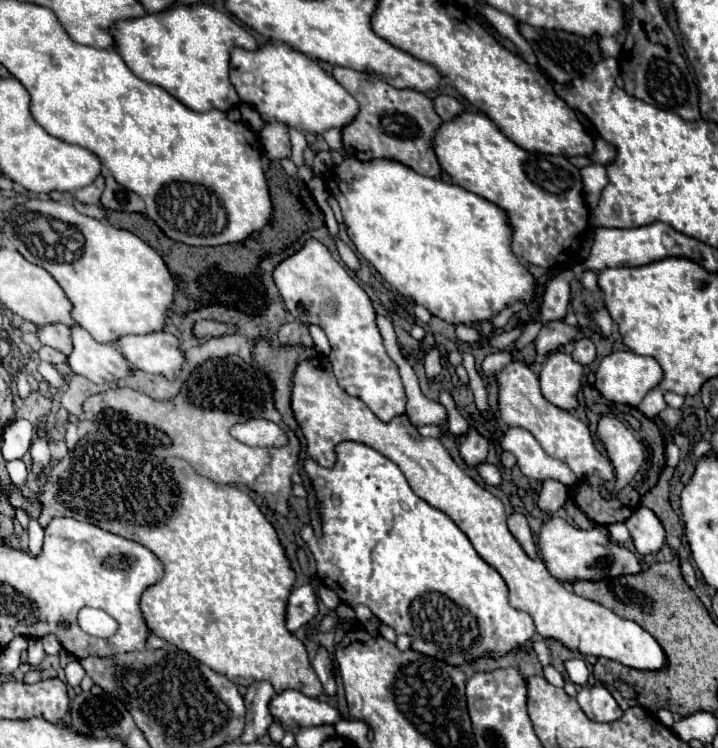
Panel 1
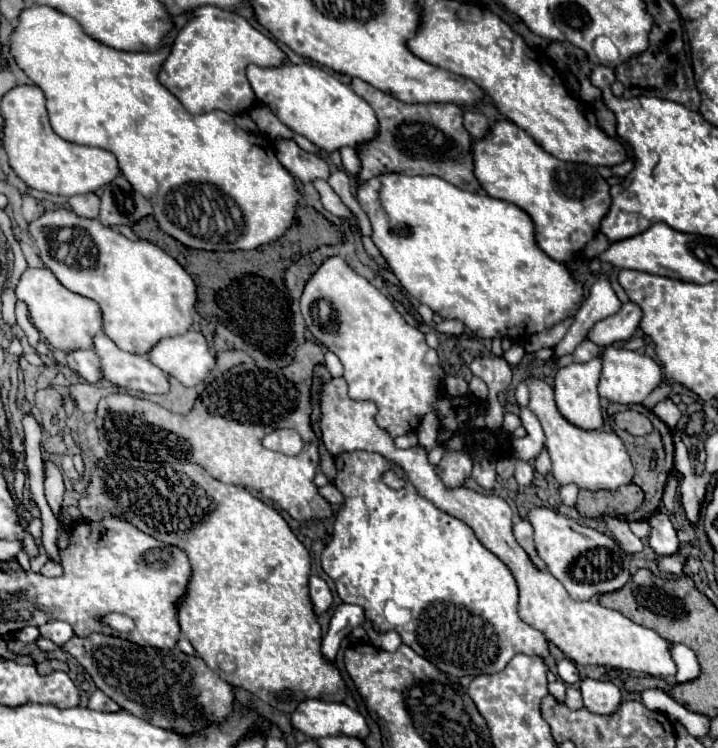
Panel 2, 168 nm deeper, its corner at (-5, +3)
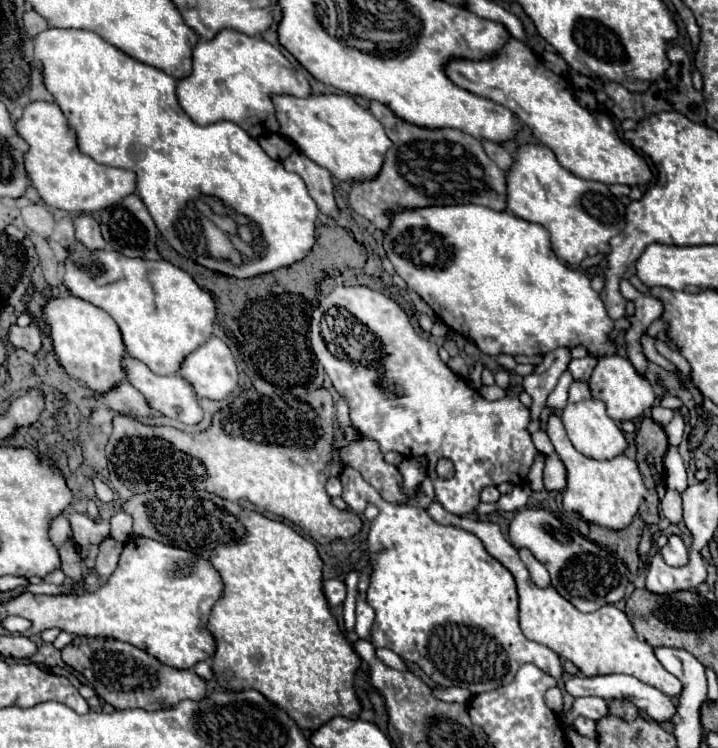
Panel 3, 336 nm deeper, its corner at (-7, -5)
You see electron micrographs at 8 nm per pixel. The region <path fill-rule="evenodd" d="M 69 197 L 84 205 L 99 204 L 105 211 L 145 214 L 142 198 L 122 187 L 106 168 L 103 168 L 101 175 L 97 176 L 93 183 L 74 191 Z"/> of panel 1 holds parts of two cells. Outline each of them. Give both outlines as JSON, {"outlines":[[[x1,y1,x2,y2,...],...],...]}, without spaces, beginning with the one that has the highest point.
{"outlines":[[[103,168,101,174,105,179,105,189,100,196,99,205,105,211,145,214,145,203,141,197,122,187,106,168]],[[101,174,97,176,97,179,93,180,93,183,89,183,88,186,74,191,69,197,84,205,98,205,104,189,105,179,103,174]]]}

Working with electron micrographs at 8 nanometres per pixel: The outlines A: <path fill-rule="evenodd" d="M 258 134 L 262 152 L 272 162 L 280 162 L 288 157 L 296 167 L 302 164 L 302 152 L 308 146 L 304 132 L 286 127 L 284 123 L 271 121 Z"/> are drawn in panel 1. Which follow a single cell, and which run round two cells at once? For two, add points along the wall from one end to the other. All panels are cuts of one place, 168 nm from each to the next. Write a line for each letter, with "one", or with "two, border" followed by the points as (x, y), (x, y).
A: two, border (289, 128), (290, 143), (289, 157)

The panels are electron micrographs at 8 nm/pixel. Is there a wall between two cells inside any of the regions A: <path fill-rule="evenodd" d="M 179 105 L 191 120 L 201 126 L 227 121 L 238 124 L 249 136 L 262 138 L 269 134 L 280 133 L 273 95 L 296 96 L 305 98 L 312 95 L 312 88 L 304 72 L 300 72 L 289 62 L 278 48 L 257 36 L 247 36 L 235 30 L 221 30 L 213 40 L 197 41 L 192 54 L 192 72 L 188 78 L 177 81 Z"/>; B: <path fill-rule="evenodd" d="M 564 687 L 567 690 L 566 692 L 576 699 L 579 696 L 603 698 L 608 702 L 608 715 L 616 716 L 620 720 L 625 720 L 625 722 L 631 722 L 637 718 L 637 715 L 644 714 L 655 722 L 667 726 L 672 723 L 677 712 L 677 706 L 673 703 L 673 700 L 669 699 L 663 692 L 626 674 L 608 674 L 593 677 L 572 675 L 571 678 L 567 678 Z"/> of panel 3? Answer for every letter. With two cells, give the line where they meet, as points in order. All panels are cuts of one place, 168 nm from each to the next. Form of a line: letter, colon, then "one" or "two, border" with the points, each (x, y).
A: one
B: two, border (608, 702), (613, 699), (625, 699), (630, 701), (639, 713)

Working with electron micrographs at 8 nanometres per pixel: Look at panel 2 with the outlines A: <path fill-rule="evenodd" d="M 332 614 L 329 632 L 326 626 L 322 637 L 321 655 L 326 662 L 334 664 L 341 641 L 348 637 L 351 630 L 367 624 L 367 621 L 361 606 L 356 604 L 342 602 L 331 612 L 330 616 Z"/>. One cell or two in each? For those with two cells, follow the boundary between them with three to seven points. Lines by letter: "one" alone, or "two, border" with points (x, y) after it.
A: one

